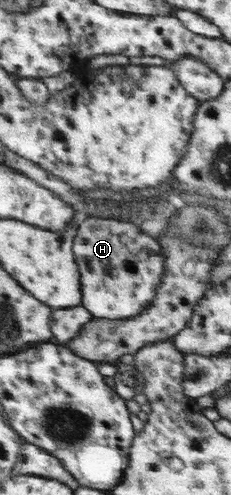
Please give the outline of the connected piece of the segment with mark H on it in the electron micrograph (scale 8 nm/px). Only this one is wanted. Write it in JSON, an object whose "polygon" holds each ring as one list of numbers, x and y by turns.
{"polygon":[[87,217,74,238,74,255,80,265,83,306,98,319,131,319,152,306,167,274,167,257,160,241,129,220]]}

